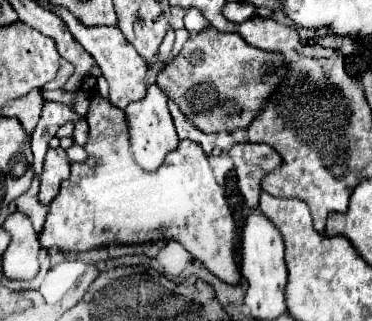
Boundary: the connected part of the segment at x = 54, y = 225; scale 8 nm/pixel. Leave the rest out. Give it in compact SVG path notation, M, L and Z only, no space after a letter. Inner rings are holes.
M95 94L91 98L87 122L89 122L89 142L85 150L89 152L89 158L83 164L71 164L69 180L61 184L61 192L49 204L49 214L39 236L41 250L49 252L57 248L61 252L83 252L111 244L145 244L145 242L173 238L185 246L185 250L193 256L193 260L201 262L207 270L211 270L213 276L217 276L227 284L239 284L241 272L233 258L237 226L223 196L223 188L217 184L203 148L191 140L181 140L179 148L165 156L159 170L147 172L135 160L131 160L129 132L123 110L113 108L111 102L101 102L101 98L97 98Z

